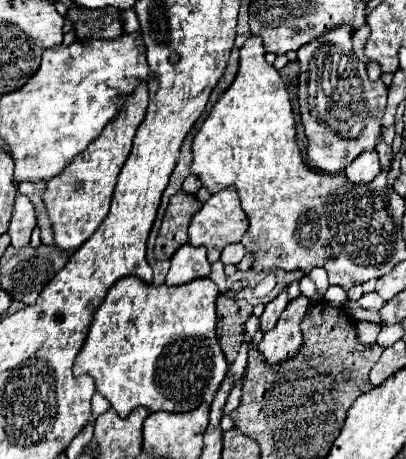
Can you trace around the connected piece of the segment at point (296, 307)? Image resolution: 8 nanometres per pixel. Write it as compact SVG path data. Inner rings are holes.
M298 296L290 300L286 310L278 318L278 324L272 330L264 332L258 348L264 354L266 362L280 364L298 352L298 348L302 346L300 320L306 314L308 304L310 302L306 296Z

